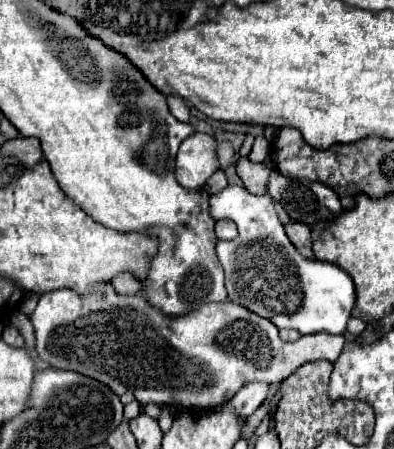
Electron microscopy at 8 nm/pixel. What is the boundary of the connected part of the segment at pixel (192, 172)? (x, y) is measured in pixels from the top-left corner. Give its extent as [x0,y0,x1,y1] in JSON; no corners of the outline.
[176,135,218,189]

